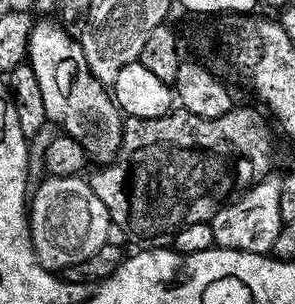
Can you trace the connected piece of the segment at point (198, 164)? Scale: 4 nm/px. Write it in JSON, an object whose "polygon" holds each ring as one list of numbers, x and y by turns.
{"polygon":[[176,107,173,108,172,112,165,115,165,117,155,117,154,119,125,116,122,143,120,144,118,155,109,165,97,168,95,171,97,173,94,174,93,177,90,177,90,184,94,195,98,195,98,199,102,199,102,207,106,207,109,222,111,222,115,228,117,225,122,232,129,233,134,240,141,241,139,243,141,246,168,247,171,246,172,238,176,236,176,232,179,231,183,225,198,223,199,221,211,222,212,216,217,213,218,210,224,208,226,202,237,190,243,191,255,185,257,181,263,181,265,177,273,172,272,141,268,138,267,127,248,109,234,107,229,113,222,115,218,119,206,119,205,117,187,113,184,109]]}

